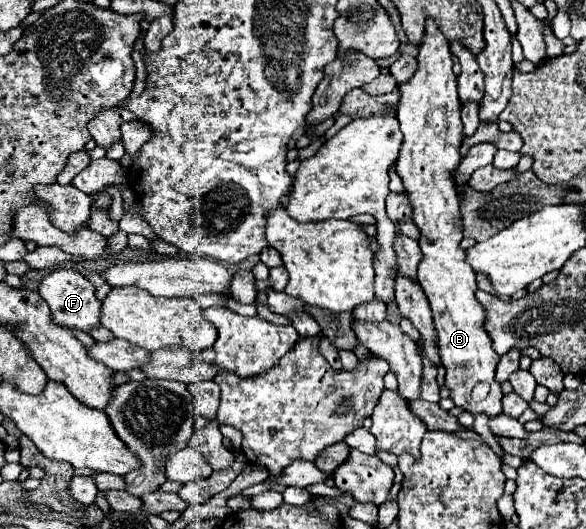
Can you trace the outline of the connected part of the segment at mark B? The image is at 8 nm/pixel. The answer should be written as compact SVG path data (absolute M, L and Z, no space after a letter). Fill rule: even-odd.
M433 17L425 21L425 35L417 55L417 71L409 81L399 83L397 89L397 117L403 133L403 147L395 171L403 181L405 195L413 207L413 221L421 231L419 247L423 251L423 259L417 267L417 281L421 283L433 311L439 353L447 371L445 387L457 407L471 415L485 413L491 419L503 413L503 393L501 385L495 381L499 355L493 351L491 339L485 331L485 309L475 297L475 271L465 261L465 251L459 245L463 233L453 173L461 161L461 101L457 95L457 77L453 73L449 41L443 37Z

